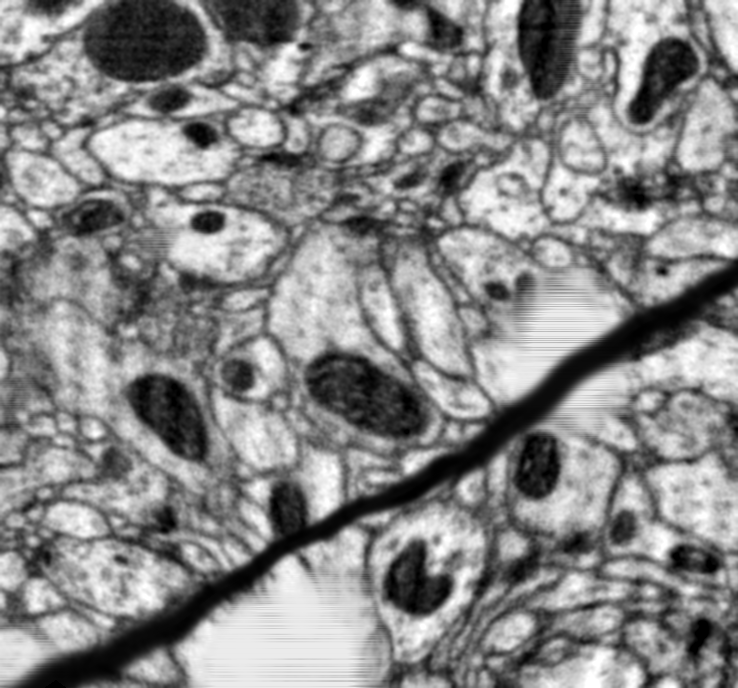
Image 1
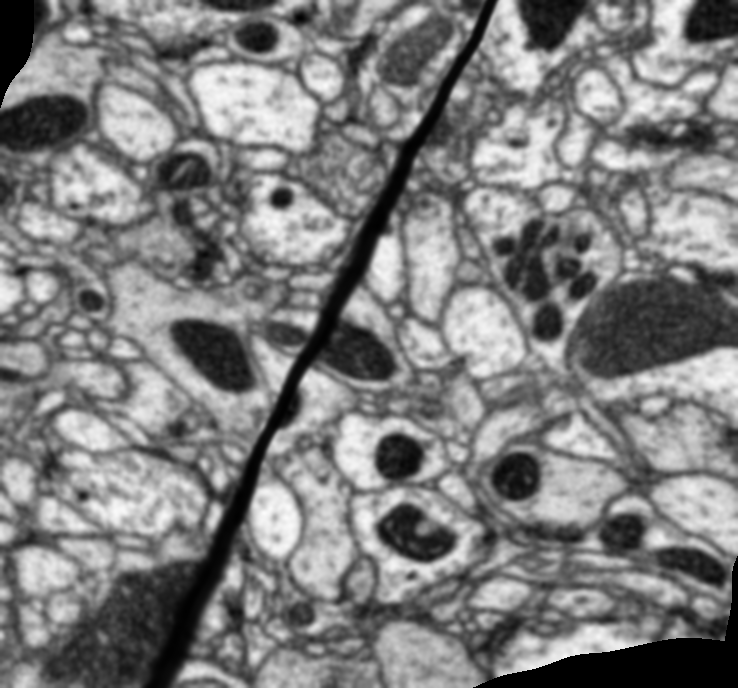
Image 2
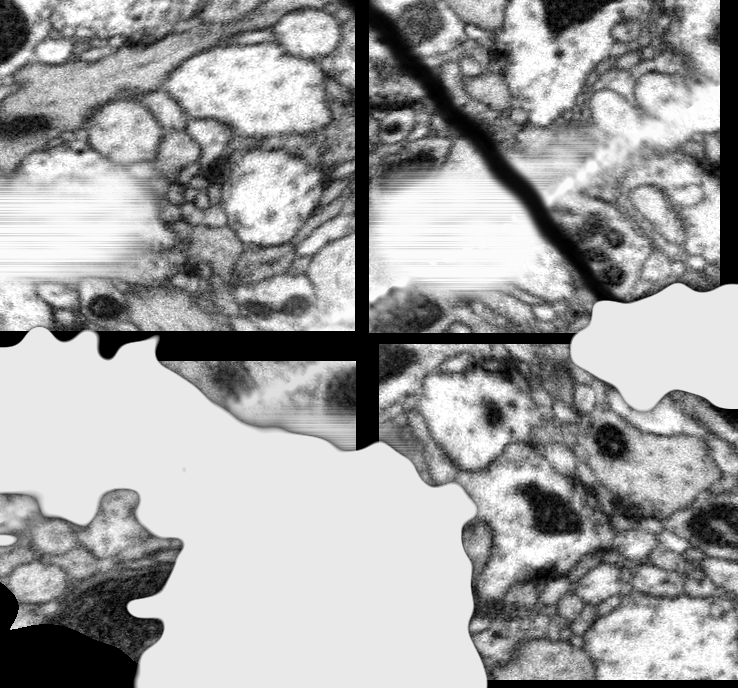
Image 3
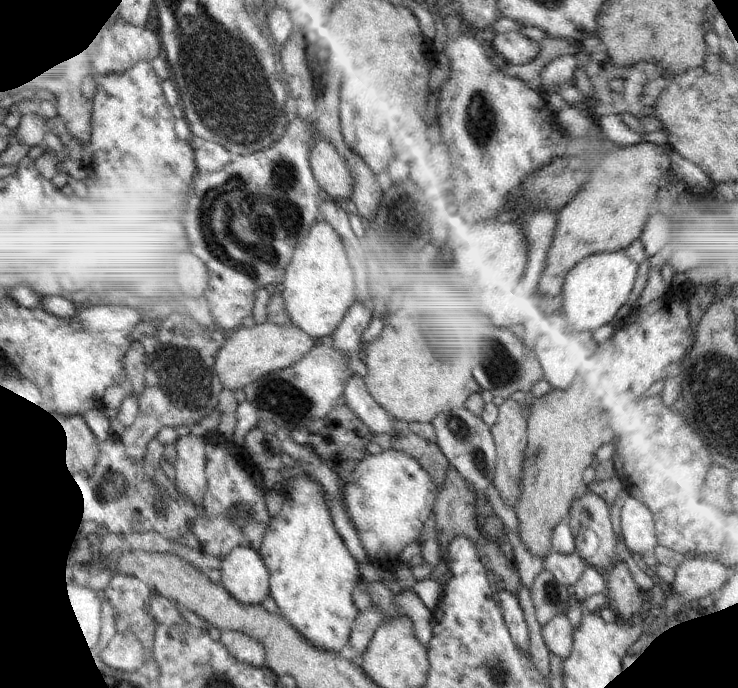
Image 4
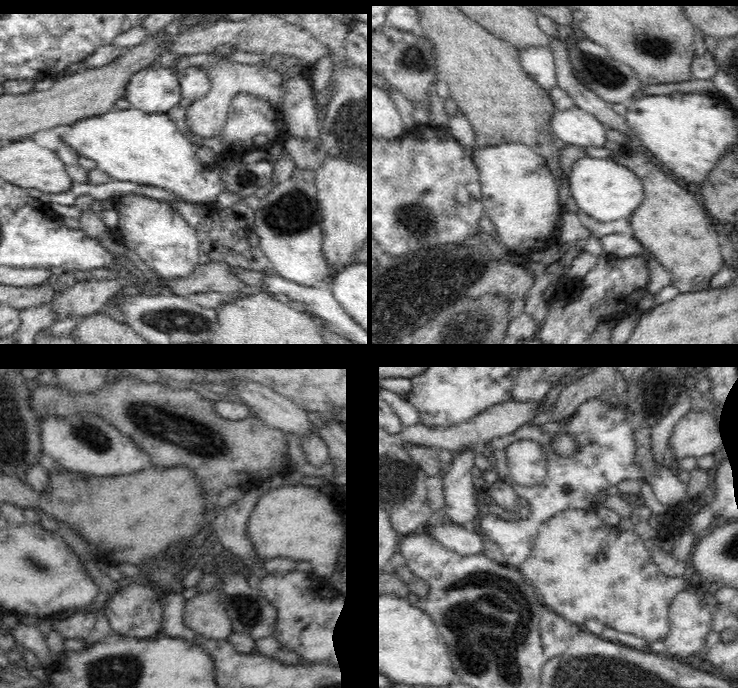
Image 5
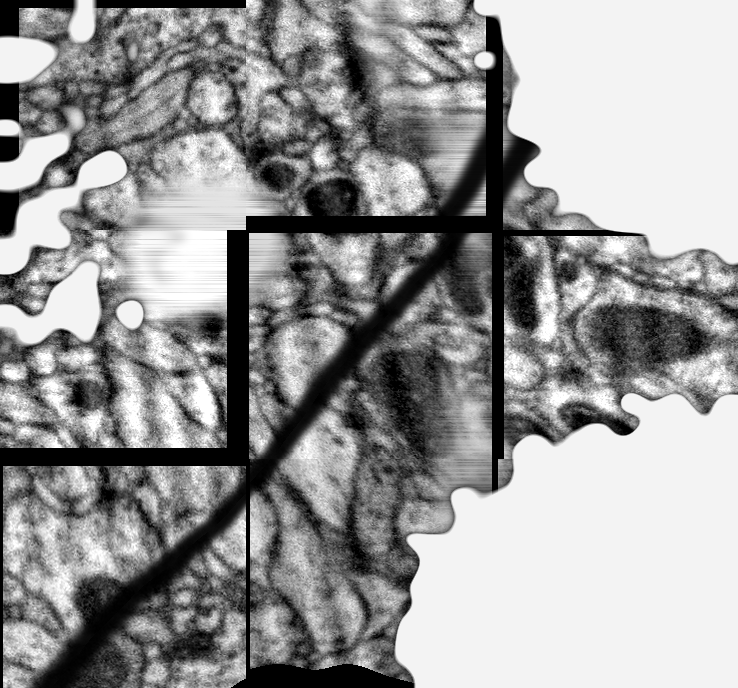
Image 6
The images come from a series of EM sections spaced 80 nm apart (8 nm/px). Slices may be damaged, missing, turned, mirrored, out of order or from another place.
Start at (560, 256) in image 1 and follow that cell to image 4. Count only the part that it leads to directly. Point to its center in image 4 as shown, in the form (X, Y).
(191, 273)

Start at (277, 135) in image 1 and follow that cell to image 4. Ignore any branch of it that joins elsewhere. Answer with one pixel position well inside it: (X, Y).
(244, 573)

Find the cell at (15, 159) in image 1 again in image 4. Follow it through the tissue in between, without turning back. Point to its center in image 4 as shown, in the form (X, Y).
(397, 663)

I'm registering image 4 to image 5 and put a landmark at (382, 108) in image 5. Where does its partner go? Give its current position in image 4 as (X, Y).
(628, 518)

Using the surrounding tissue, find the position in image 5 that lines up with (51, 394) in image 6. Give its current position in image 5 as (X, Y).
(382, 51)

